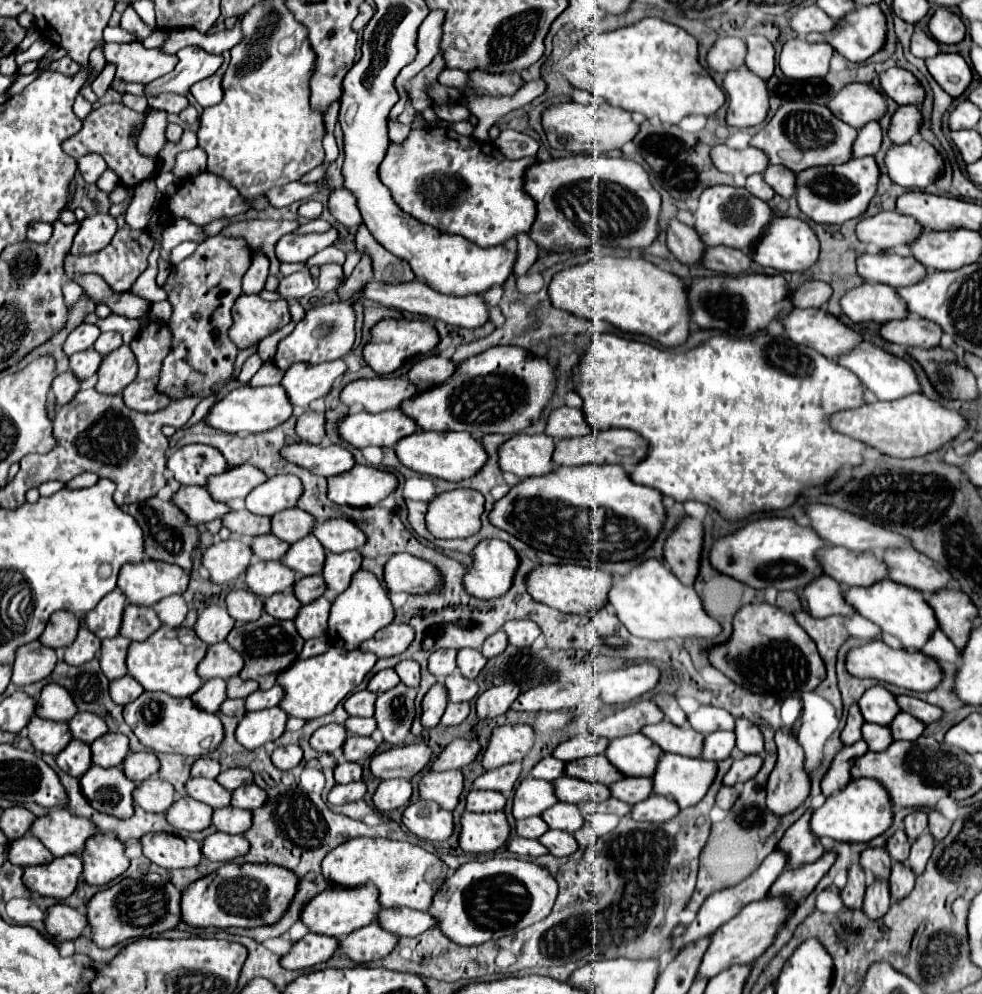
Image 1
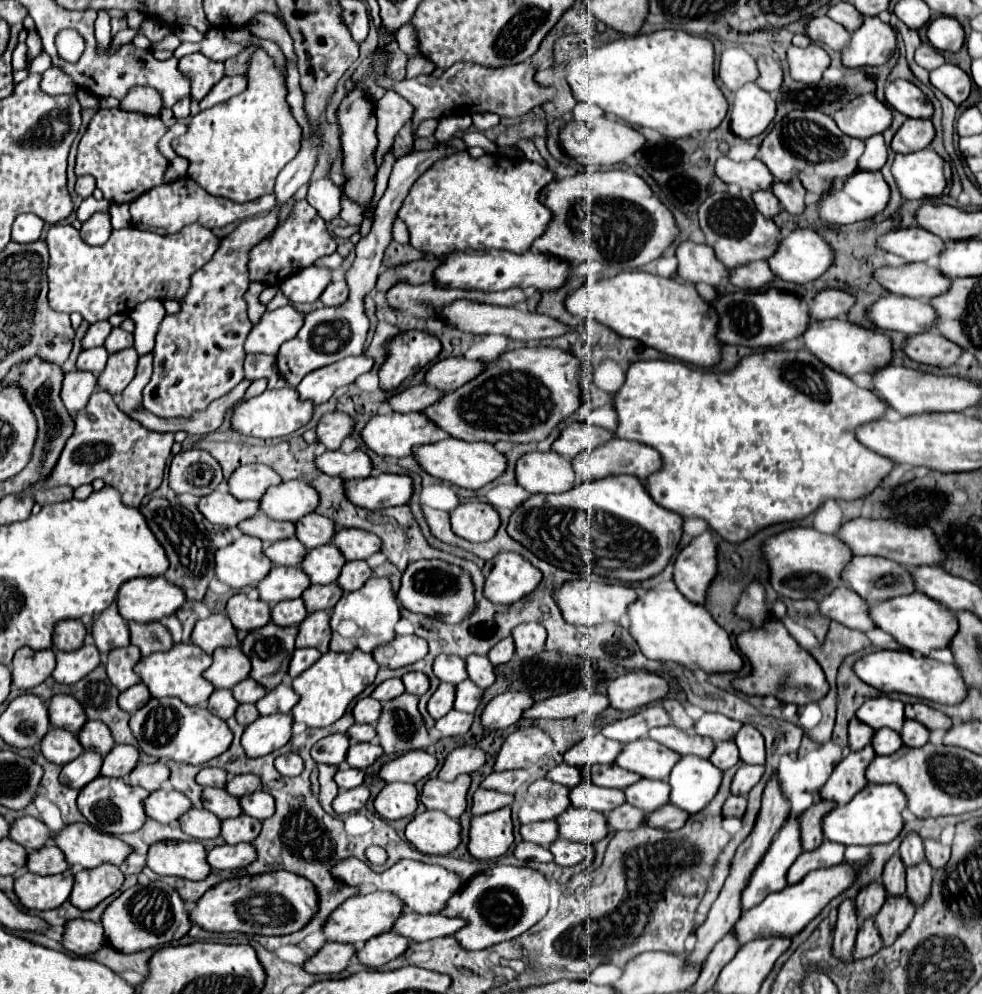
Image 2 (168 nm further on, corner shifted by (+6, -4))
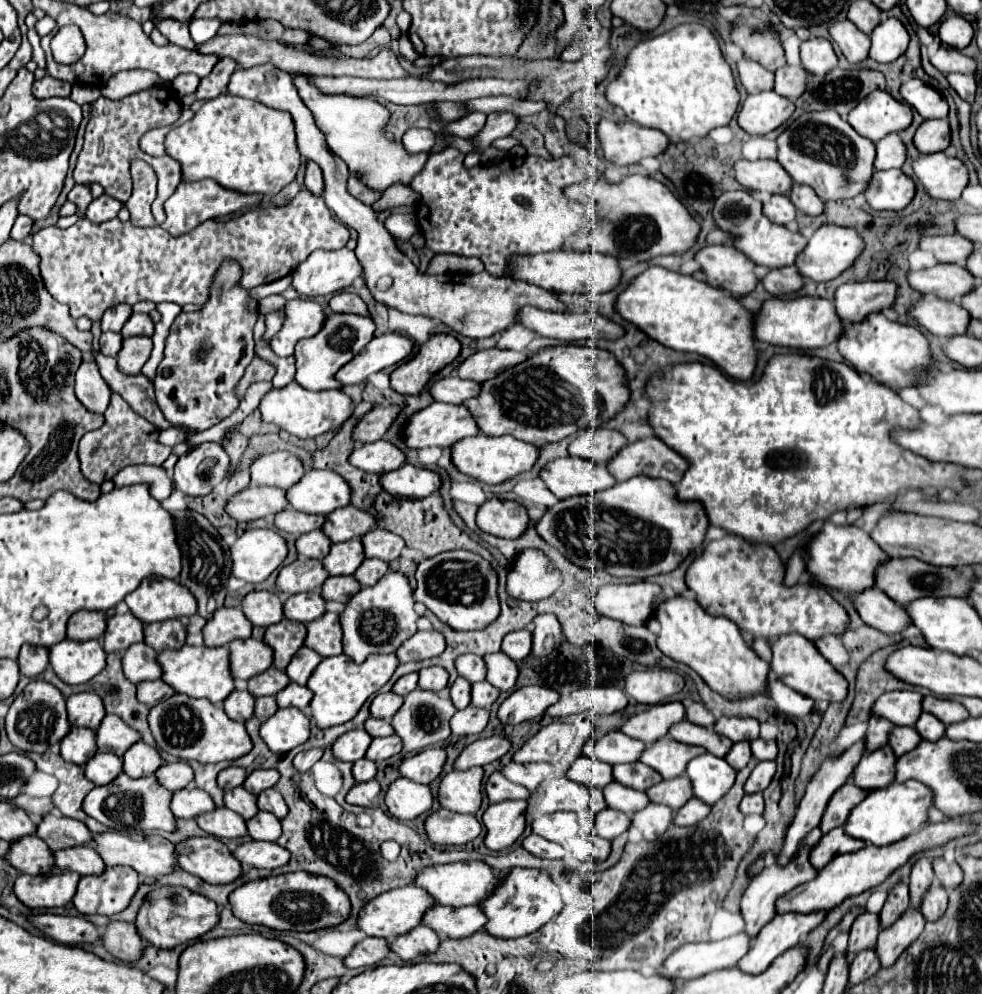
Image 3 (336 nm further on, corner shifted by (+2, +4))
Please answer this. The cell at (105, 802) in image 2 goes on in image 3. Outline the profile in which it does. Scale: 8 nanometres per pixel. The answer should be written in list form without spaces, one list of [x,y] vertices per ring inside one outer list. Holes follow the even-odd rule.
[[[119,774],[107,786],[95,786],[83,800],[83,812],[91,818],[99,820],[111,830],[119,832],[139,832],[139,830],[175,830],[175,816],[169,810],[171,792],[165,790],[155,776],[145,778],[129,778],[127,774]]]

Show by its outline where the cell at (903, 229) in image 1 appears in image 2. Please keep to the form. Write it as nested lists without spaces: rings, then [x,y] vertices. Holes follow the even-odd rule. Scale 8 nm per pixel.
[[[905,228],[883,234],[879,246],[887,252],[903,256],[907,262],[935,262],[945,250],[945,242],[925,228]]]

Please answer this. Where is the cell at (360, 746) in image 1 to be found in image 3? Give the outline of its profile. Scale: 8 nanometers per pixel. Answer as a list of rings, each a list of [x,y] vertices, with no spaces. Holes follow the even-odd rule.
[[[391,734],[387,738],[373,738],[371,748],[367,748],[367,760],[381,762],[399,752],[401,752],[401,738],[397,734]]]

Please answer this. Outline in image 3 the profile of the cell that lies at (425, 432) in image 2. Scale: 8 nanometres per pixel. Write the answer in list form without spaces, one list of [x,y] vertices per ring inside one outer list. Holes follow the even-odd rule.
[[[433,402],[409,416],[403,428],[403,442],[407,448],[449,448],[457,440],[475,434],[479,434],[477,424],[465,406]]]

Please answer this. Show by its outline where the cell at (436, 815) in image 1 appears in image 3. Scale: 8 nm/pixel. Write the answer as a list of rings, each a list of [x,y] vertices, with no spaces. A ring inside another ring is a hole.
[[[445,808],[431,812],[425,822],[427,838],[433,844],[447,846],[447,844],[467,844],[479,836],[481,824],[471,814],[457,814]]]

